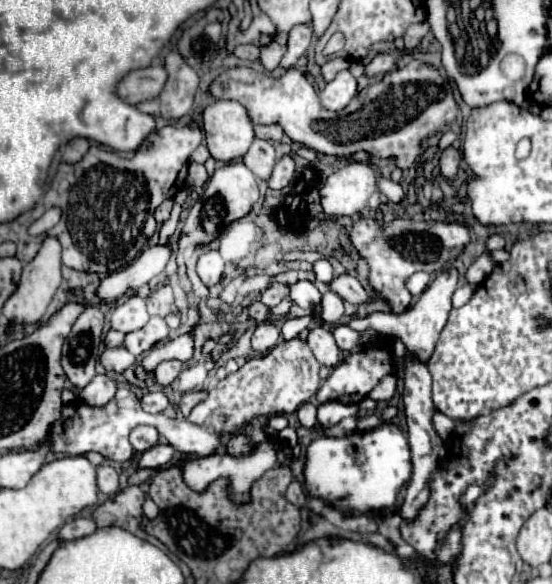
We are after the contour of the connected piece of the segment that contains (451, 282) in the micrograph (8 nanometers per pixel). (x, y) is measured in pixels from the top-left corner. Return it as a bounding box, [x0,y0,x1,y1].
[348,268,458,362]

